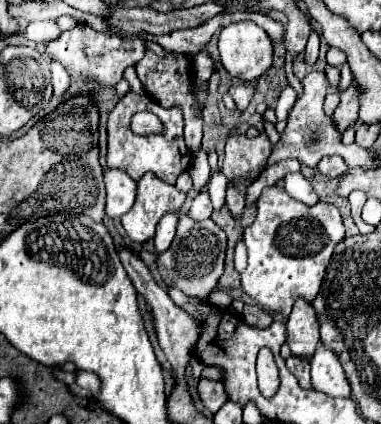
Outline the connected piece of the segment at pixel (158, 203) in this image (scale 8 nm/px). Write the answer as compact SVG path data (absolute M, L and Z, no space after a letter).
M147 172L137 182L137 198L133 208L121 216L121 224L127 236L135 242L147 242L155 236L157 222L169 214L177 212L185 202L185 194L173 184L165 184L153 172Z

